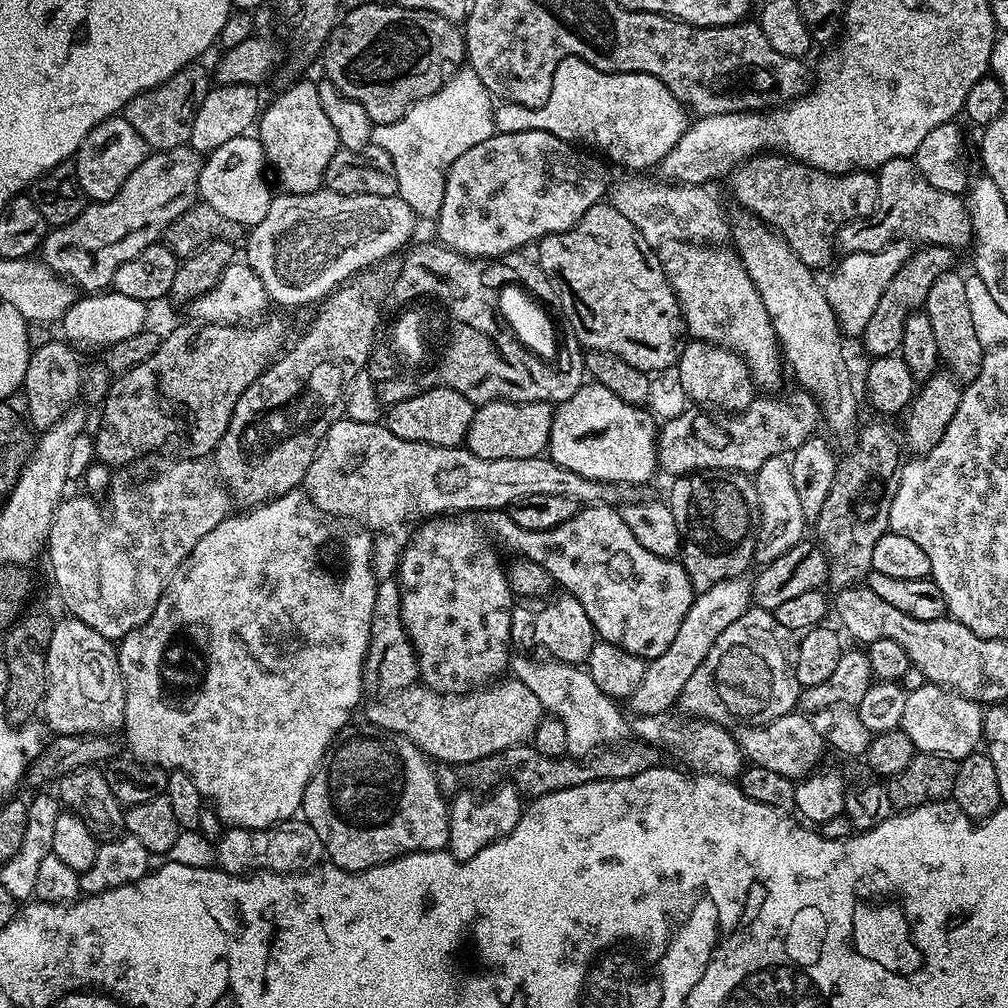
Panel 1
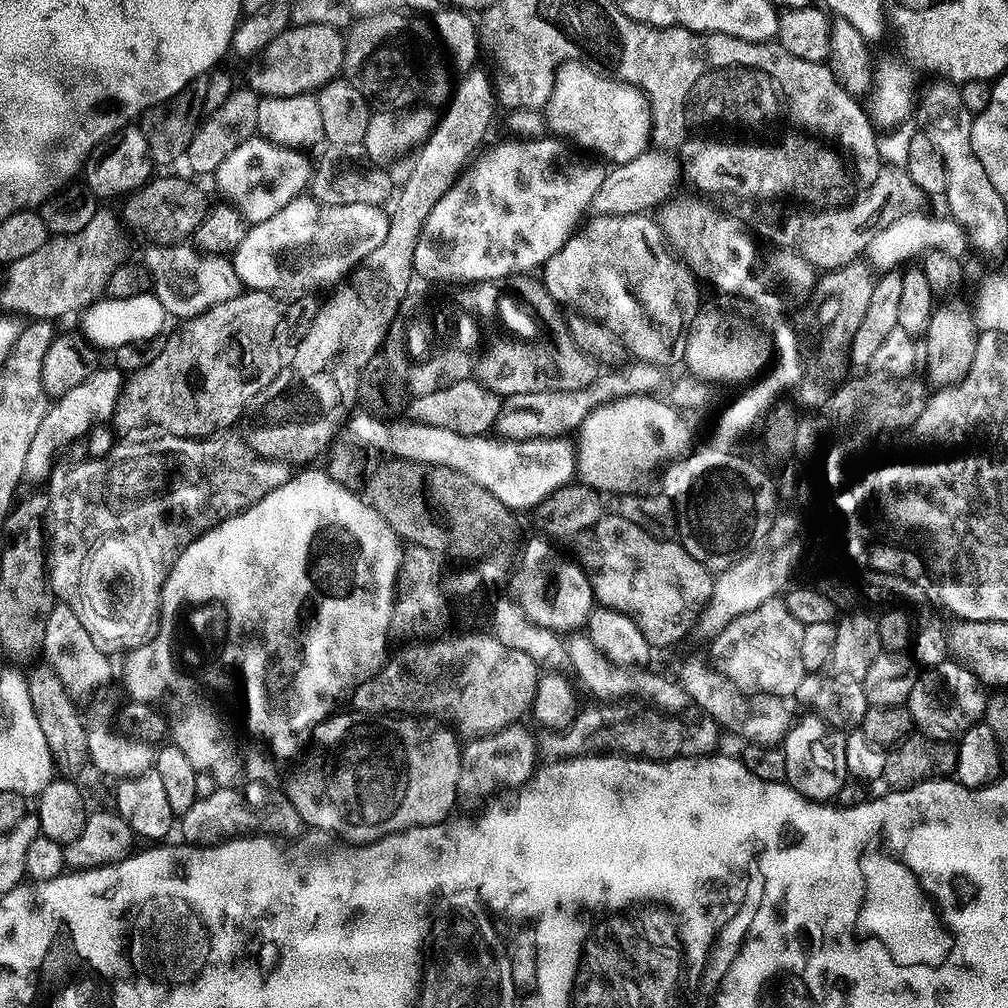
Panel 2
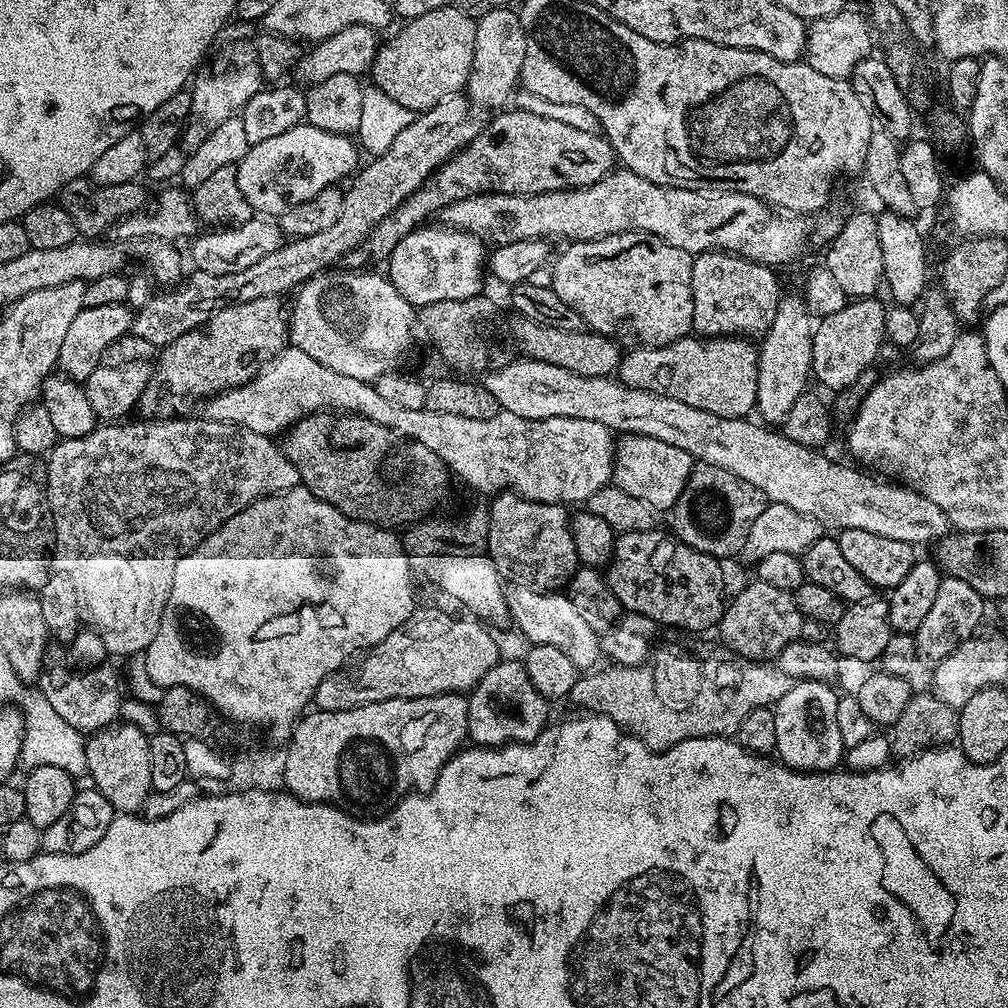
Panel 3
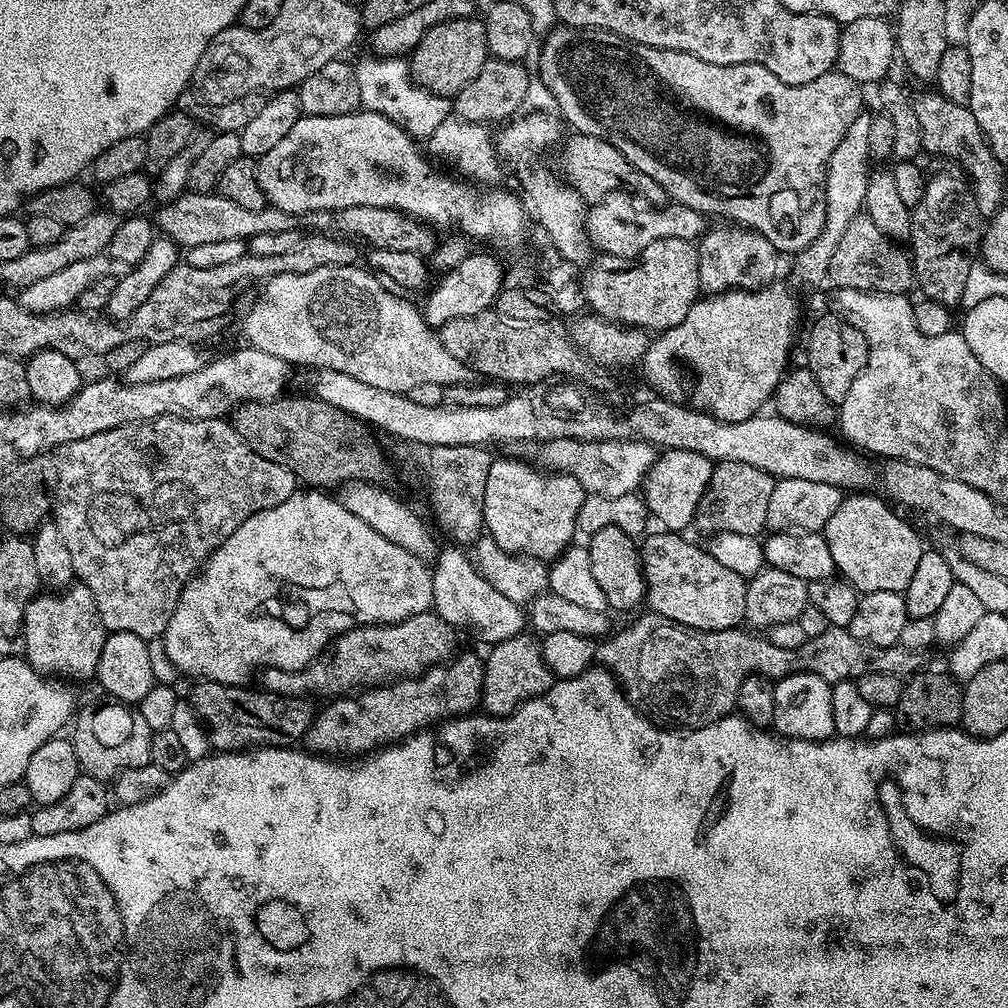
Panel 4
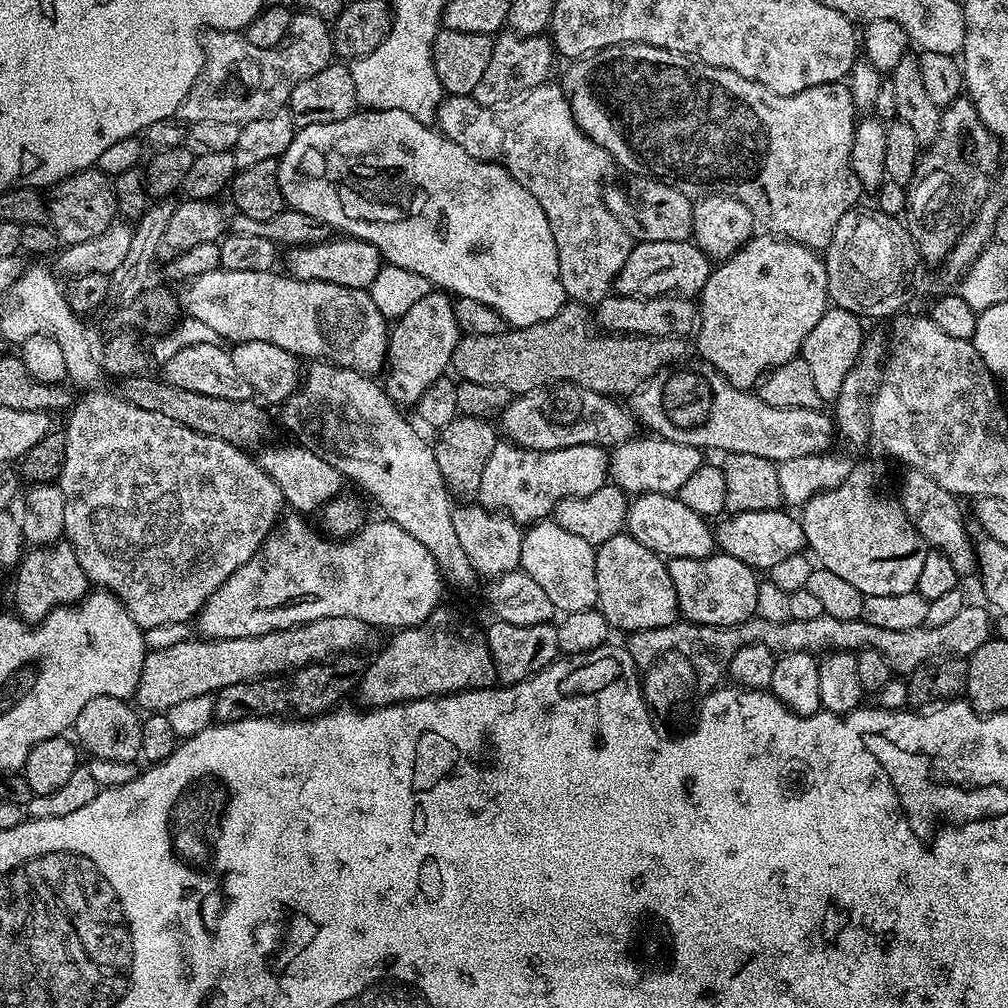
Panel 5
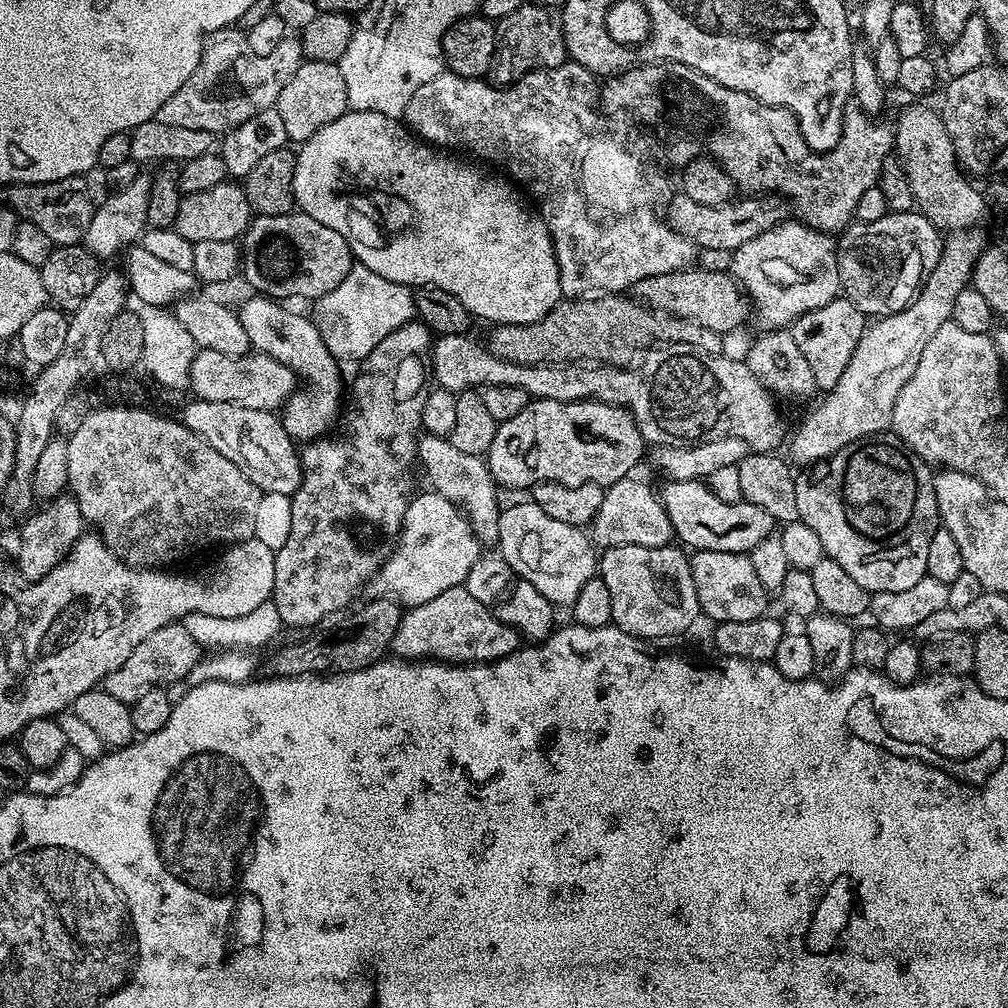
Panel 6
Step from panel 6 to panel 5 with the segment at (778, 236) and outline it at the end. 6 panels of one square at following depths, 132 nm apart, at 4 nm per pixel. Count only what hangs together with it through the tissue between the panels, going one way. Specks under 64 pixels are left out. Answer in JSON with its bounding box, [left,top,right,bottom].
[694,234,830,390]

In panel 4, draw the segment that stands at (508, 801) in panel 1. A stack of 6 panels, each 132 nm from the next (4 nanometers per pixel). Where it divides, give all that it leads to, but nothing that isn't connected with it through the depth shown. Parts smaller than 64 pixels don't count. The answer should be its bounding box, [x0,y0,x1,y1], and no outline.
[480,634,554,716]

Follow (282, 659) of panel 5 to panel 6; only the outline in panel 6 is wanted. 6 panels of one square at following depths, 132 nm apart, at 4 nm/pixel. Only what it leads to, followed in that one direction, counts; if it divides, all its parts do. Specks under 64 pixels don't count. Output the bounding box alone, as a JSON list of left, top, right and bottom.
[102,622,201,706]

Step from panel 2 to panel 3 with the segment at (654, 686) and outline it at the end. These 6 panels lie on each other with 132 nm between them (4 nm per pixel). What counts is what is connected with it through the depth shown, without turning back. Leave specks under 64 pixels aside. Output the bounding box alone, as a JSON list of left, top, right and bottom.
[504,583,601,670]

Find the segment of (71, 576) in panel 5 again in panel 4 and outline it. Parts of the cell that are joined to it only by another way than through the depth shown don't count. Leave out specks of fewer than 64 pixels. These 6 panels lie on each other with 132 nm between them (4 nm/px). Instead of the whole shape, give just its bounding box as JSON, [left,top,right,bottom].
[19,582,110,681]

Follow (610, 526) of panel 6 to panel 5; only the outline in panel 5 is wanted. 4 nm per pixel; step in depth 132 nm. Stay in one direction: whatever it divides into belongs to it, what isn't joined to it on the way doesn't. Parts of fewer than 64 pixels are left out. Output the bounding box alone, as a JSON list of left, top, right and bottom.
[627,492,717,558]

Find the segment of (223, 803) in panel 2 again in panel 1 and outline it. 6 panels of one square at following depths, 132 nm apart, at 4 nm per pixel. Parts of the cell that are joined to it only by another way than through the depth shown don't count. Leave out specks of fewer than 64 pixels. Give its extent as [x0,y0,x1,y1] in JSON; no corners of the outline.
[214,818,326,876]

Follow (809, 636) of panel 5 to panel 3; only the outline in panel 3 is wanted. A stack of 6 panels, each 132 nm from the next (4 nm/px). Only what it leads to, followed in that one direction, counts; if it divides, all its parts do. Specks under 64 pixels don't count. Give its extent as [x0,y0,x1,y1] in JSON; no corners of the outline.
[567,643,794,752]

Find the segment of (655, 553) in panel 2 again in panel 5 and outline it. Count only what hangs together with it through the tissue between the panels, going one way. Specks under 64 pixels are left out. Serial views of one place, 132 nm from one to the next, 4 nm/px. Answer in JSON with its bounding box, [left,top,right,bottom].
[667,554,757,626]

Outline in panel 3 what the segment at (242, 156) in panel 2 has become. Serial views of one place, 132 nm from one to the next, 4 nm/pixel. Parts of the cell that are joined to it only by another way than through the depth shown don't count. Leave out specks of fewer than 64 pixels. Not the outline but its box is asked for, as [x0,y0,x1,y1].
[236,122,358,218]

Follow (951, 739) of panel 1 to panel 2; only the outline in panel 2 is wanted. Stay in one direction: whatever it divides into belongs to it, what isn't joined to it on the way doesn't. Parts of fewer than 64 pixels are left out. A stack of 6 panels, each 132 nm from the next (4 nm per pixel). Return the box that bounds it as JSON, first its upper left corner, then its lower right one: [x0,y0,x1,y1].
[906,658,987,738]

